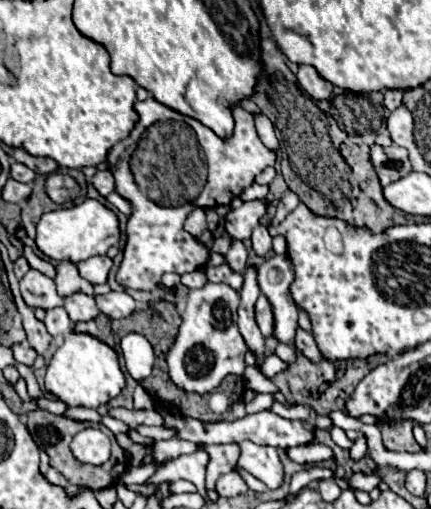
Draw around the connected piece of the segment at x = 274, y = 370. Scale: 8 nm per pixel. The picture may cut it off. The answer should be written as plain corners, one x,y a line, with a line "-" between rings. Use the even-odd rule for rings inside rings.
269,355
269,357
265,357
265,363
261,365
261,371
263,371
267,377
273,377
273,375
285,371
287,367
289,367
289,365
287,365
285,361
281,361
277,355

